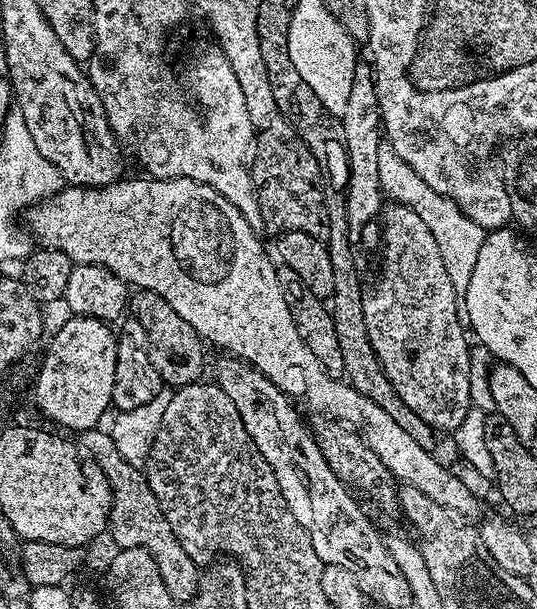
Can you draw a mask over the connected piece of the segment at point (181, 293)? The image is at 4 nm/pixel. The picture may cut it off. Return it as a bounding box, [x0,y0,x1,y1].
[27,176,477,516]

